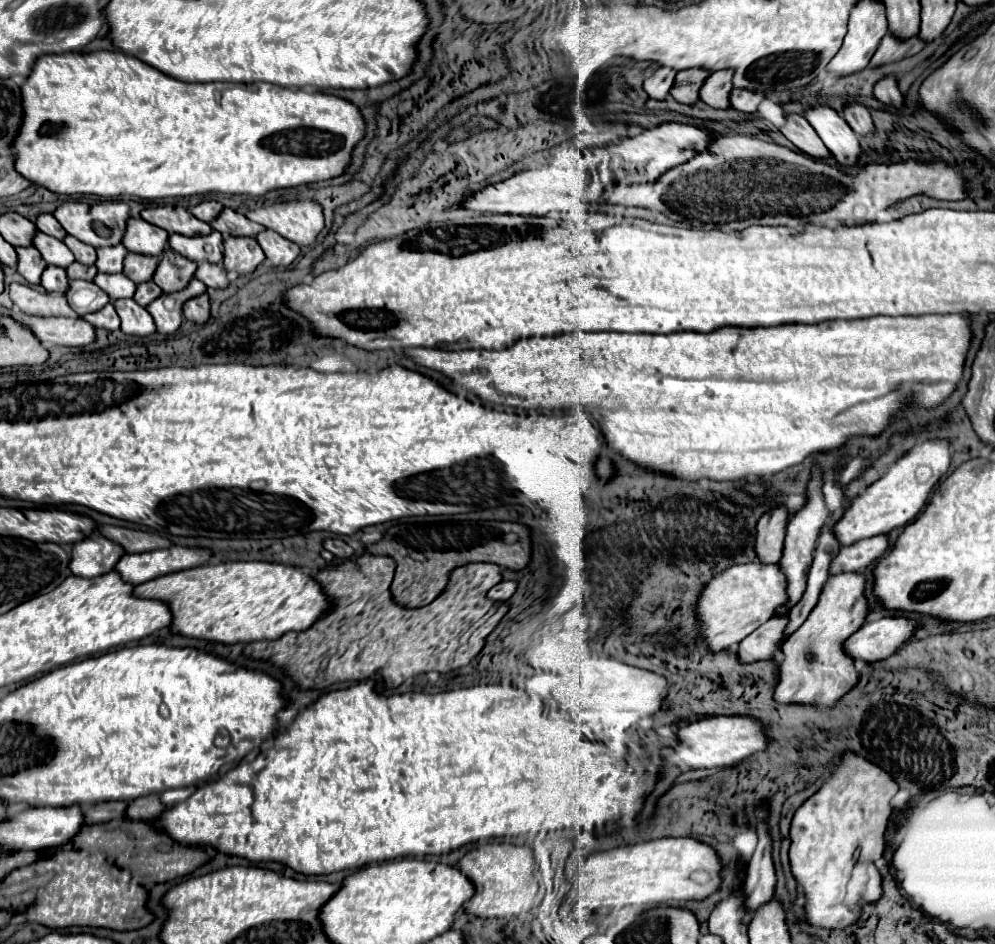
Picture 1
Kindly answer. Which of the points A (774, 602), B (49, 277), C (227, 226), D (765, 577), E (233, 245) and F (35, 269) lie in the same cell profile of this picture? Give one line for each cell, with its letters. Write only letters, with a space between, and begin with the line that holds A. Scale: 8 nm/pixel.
A D
B
C
E
F

